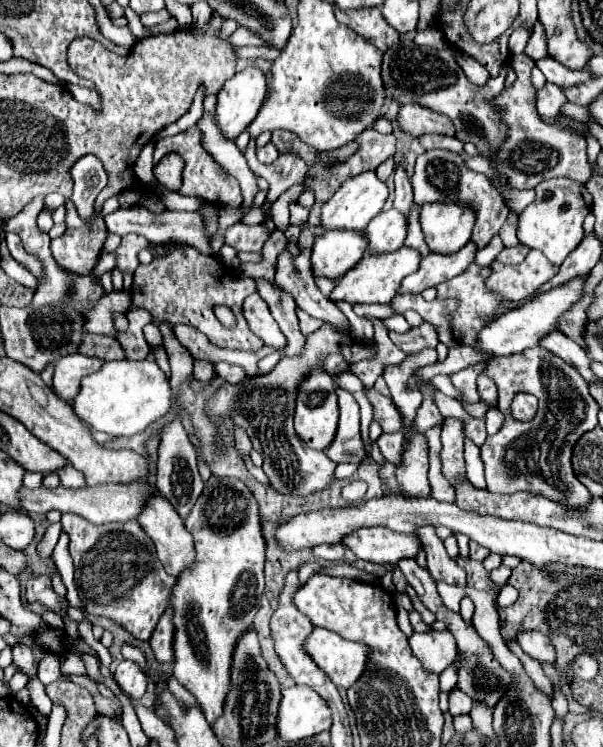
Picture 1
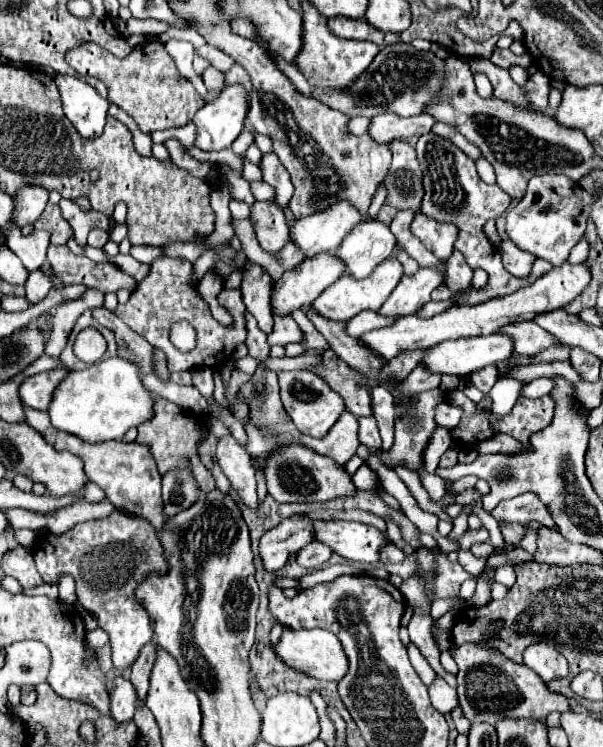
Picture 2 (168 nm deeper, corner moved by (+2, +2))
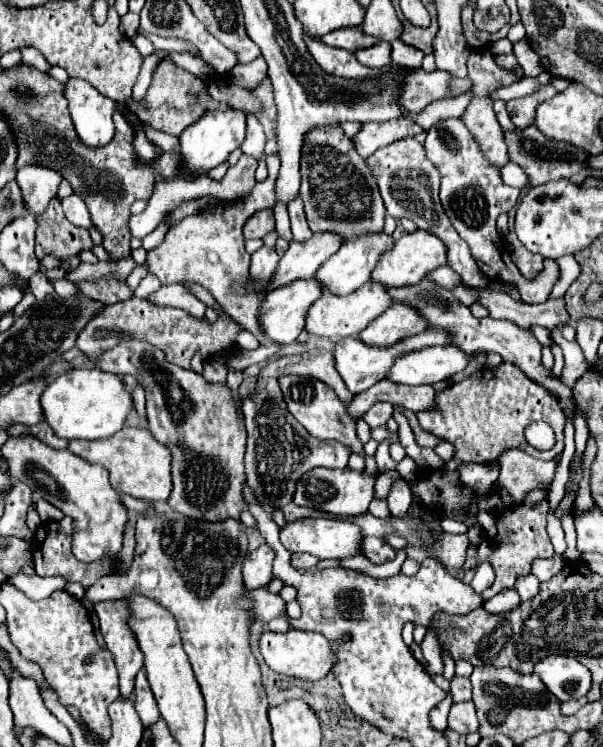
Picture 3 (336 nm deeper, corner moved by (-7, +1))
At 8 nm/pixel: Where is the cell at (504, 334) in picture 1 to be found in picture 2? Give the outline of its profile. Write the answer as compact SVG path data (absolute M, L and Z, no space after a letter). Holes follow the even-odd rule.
M505 333L497 335L477 335L477 337L465 337L465 339L451 339L445 343L437 343L435 347L429 349L427 357L423 359L425 367L431 373L455 373L455 375L467 375L469 371L479 371L487 365L497 365L505 359L509 359L513 353L513 339Z

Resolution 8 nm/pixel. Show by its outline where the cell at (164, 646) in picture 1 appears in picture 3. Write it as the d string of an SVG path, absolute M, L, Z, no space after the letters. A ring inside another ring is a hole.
M140 670L136 676L136 688L134 688L134 708L140 716L140 722L144 728L150 728L152 724L158 722L160 712L154 700L154 694L150 692L148 680L146 680L146 670Z

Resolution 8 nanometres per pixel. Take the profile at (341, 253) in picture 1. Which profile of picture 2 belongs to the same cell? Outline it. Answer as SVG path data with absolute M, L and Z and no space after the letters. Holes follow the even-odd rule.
M317 253L313 257L307 257L295 269L285 271L283 277L275 283L275 291L273 291L273 297L271 297L273 311L279 313L279 315L289 315L293 309L299 309L299 307L313 303L313 299L317 299L317 295L321 295L345 271L347 271L345 263L341 259L337 259L333 253Z

